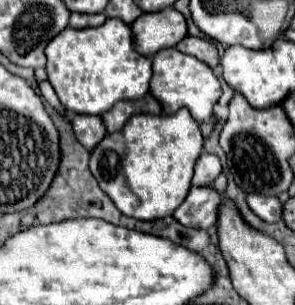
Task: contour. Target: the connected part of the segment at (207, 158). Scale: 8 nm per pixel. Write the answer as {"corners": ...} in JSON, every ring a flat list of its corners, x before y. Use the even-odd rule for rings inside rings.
{"corners":[[201,153,195,165,195,175,193,175,193,185,207,185,211,183,217,175,221,175,221,161,217,155,211,153]]}

